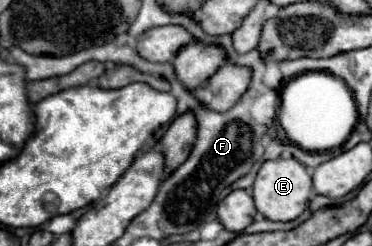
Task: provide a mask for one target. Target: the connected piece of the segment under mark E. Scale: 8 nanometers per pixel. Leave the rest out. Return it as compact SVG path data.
M275 159L261 165L253 183L253 201L263 217L271 221L293 221L307 209L311 191L311 175L297 159Z

